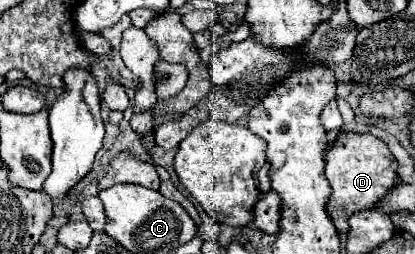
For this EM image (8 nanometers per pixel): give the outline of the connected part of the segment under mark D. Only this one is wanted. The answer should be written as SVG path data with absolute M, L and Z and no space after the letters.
M341 133L327 151L325 161L325 177L333 189L327 207L337 231L347 231L347 219L353 213L375 209L377 201L381 201L397 185L397 159L391 155L389 147L373 135Z

